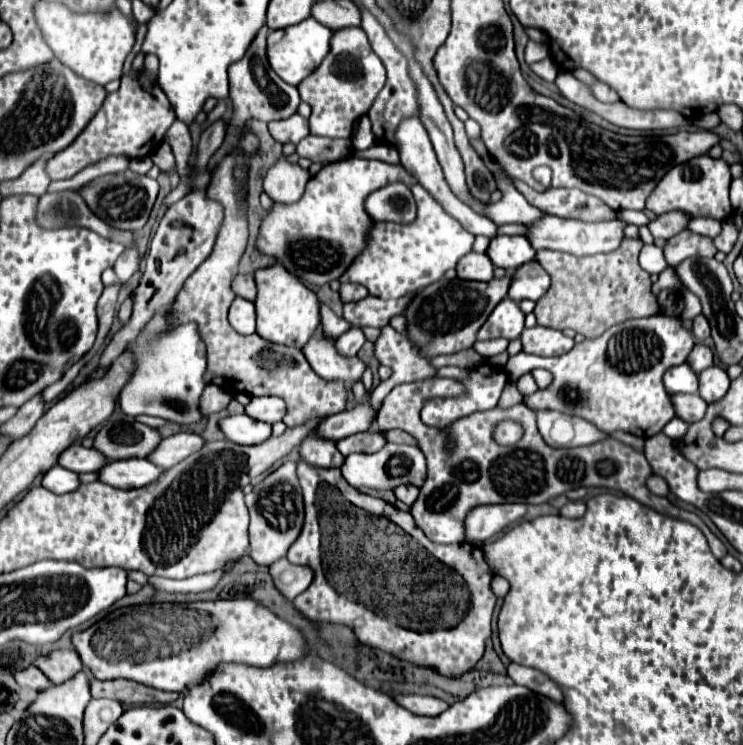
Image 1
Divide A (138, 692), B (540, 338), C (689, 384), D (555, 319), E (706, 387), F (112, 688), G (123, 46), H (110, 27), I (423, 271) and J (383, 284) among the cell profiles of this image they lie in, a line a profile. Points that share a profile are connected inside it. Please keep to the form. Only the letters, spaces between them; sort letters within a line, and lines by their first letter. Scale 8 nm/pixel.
A F
B
C
D
E
G H
I J

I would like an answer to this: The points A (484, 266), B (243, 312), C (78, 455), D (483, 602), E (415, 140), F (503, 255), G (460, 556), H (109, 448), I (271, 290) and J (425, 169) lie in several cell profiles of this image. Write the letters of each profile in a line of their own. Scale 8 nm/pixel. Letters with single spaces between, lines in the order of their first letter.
A
B
C
D G
E J
F
H
I

